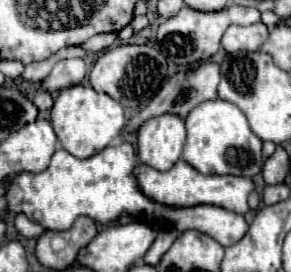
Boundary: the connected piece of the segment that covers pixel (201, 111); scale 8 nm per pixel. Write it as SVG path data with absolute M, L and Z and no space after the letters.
M213 99L195 107L187 119L187 143L183 149L183 159L205 175L241 175L253 177L261 171L261 139L249 129L243 111L223 99Z

